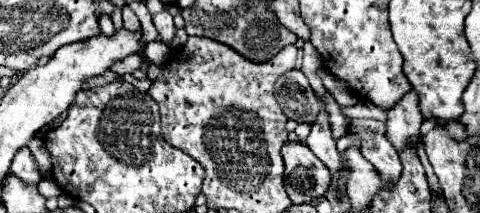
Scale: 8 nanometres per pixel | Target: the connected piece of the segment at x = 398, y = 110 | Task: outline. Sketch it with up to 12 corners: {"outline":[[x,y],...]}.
{"outline":[[416,93],[386,109],[386,137],[400,151],[420,139]]}

